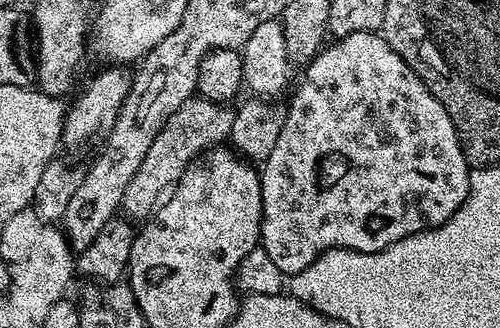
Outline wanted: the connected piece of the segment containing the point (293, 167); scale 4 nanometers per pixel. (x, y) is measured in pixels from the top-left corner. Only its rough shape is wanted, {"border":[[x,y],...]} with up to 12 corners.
{"border":[[380,33],[304,67],[259,170],[285,276],[443,224],[471,167]]}

